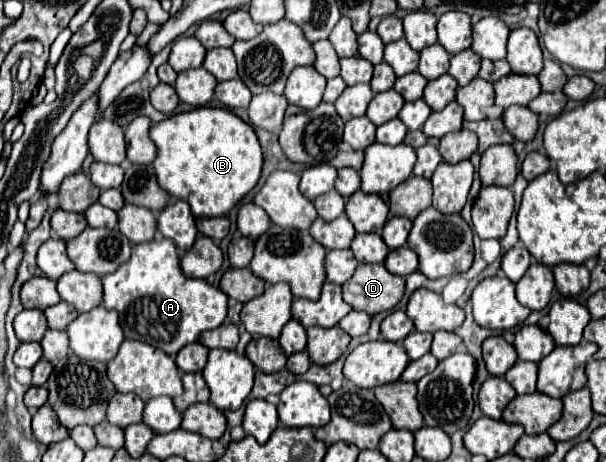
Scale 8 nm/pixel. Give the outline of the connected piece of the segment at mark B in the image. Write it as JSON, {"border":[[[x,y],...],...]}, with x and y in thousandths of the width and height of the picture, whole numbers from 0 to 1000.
{"border":[[[328,232],[282,249],[249,275],[249,301],[262,323],[252,353],[262,400],[279,422],[309,435],[322,470],[378,461],[427,396],[434,357],[427,301],[417,275],[378,236]]]}

